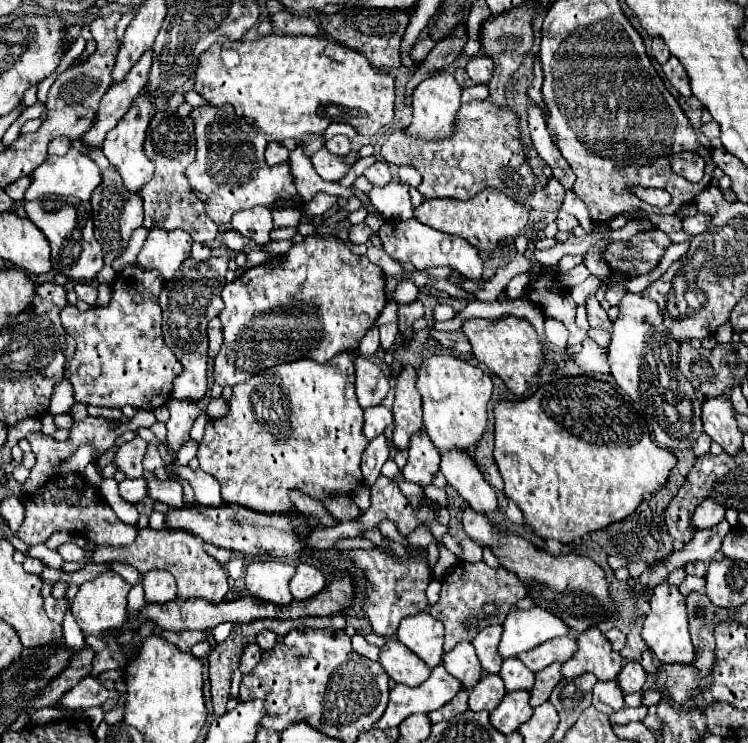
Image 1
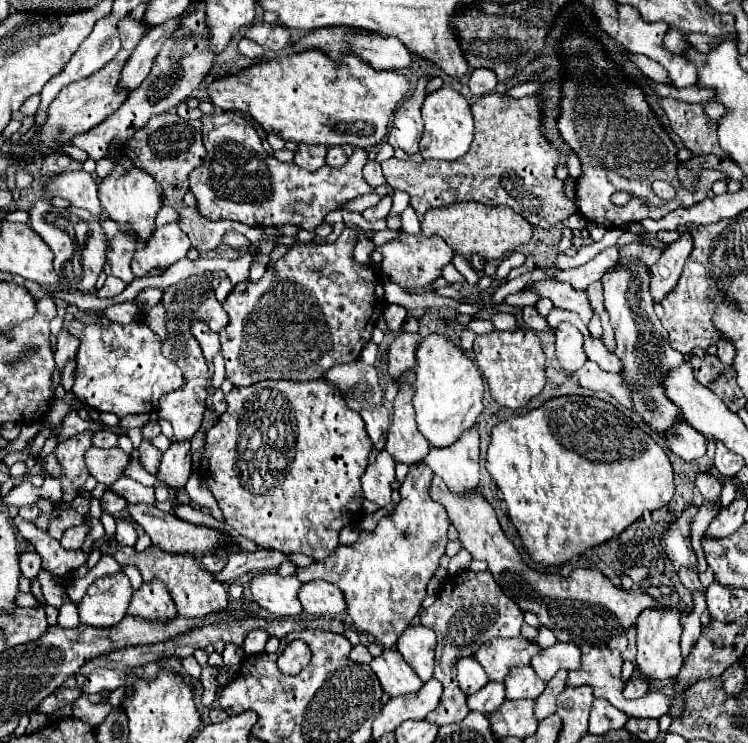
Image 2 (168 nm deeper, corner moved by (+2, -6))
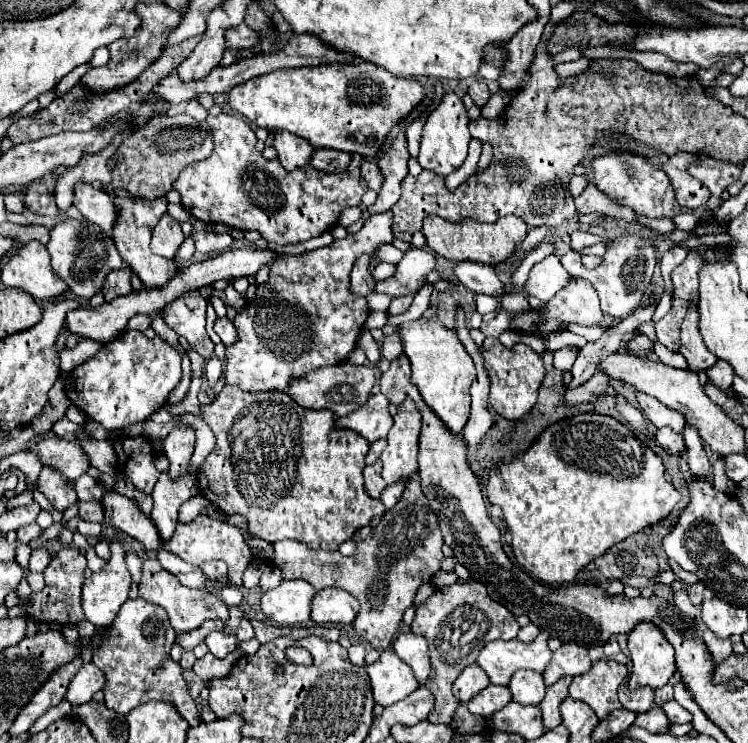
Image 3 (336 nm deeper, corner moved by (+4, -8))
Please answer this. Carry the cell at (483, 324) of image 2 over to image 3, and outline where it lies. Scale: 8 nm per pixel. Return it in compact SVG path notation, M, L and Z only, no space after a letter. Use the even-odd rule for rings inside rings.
M572 279L564 289L560 289L550 301L548 301L548 309L546 311L526 311L520 315L512 315L512 313L496 313L496 317L484 321L480 325L480 331L486 337L498 337L502 331L514 329L514 331L524 331L524 333L534 333L534 335L548 335L552 331L562 331L564 323L578 323L578 325L600 325L602 323L602 311L600 311L600 303L598 303L598 295L594 291L594 287L590 285L590 281L586 279Z

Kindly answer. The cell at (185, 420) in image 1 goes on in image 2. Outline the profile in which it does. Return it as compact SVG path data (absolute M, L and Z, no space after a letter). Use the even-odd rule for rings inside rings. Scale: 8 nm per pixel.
M172 441L170 449L162 455L156 479L164 483L164 487L178 493L190 477L190 441L178 443Z

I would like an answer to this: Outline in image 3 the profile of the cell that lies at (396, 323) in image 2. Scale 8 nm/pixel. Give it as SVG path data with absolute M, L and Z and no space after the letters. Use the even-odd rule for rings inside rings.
M410 295L410 297L398 297L398 299L392 299L388 313L390 313L390 315L400 315L400 313L404 313L404 311L410 307L412 299L414 299L414 295Z

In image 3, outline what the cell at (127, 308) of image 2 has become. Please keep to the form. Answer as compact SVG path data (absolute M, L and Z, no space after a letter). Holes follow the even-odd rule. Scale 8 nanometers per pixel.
M134 315L126 325L126 329L138 329L138 331L146 331L148 327L150 327L150 317L148 315Z

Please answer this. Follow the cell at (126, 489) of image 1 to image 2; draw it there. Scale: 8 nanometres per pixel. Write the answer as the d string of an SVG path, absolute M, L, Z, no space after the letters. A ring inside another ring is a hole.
M106 491L106 493L100 497L100 505L102 505L102 511L114 515L114 513L120 513L120 511L126 507L126 501L124 501L120 495L116 495L116 493L112 493L112 491Z

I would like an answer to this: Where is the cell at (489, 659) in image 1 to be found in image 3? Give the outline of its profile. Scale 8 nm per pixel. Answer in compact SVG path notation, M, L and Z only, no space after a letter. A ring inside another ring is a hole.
M540 633L532 643L522 643L518 639L510 641L490 641L478 655L478 665L486 671L492 685L508 685L510 677L518 669L544 671L550 661L552 651L546 645L546 633Z

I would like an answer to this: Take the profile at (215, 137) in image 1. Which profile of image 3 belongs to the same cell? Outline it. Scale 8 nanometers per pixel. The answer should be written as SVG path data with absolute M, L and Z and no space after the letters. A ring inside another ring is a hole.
M220 113L218 117L208 117L208 125L212 127L214 141L212 155L204 161L194 163L192 167L186 167L174 183L174 189L180 193L186 211L204 223L226 223L240 231L256 229L266 241L278 245L300 243L322 235L326 229L332 229L338 221L338 215L346 207L358 207L362 195L368 191L366 181L362 181L360 177L362 157L358 155L352 155L350 165L342 173L324 173L314 169L312 165L306 165L306 169L298 171L286 171L278 159L266 159L256 149L254 129L240 115Z

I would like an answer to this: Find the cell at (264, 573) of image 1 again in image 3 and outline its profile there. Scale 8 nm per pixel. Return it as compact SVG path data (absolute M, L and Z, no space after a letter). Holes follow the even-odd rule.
M302 579L282 581L278 587L262 593L262 611L266 619L270 619L276 625L304 625L306 621L310 621L310 601L314 593L316 589Z

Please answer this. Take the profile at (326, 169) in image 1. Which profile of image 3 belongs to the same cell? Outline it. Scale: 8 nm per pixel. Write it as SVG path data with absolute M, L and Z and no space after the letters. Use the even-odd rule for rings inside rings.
M274 133L274 137L276 137L274 147L278 151L278 159L288 171L310 165L310 159L316 149L304 137L298 137L294 133Z

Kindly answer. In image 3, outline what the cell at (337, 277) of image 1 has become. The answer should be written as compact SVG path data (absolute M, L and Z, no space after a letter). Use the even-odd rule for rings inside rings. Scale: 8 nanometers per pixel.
M384 211L370 215L358 233L336 239L330 247L320 247L292 257L276 257L270 267L270 279L256 285L256 297L246 301L246 305L236 313L234 327L238 331L238 341L226 347L226 383L244 391L288 391L294 379L300 379L318 367L348 361L370 313L366 297L350 291L350 269L362 253L372 255L380 243L390 243L392 239L392 211Z

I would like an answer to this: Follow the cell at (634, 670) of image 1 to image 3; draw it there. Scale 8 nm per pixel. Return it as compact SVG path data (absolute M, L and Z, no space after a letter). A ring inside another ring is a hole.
M626 683L618 687L618 699L624 709L634 713L644 713L654 705L654 691L650 687L642 687L636 691L630 691Z

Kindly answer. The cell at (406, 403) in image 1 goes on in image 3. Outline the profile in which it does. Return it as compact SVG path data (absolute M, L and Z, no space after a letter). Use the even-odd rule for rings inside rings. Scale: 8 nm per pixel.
M406 397L404 403L398 405L398 413L394 415L394 425L392 425L392 429L388 433L388 447L380 455L380 461L384 463L382 477L384 477L384 481L388 485L396 483L402 477L410 477L412 473L416 473L416 465L418 465L418 461L416 461L416 457L418 457L418 437L420 437L420 427L422 427L420 419L422 417L420 417L414 401L410 397Z

